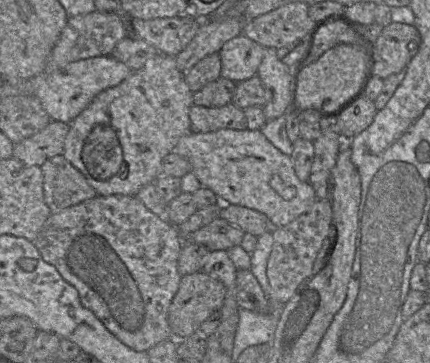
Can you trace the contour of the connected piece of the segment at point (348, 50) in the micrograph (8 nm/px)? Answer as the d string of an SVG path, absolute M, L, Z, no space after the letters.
M346 44L337 45L325 52L315 62L303 67L295 80L294 110L313 108L322 111L333 110L353 95L362 80L365 69L365 54Z

